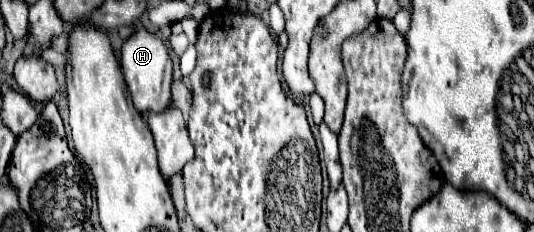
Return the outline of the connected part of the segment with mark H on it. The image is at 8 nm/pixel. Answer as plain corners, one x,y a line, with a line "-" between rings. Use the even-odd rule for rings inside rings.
138,27
130,39
124,41
120,51
120,65
132,93
134,107
140,113
148,111
164,111
170,105
170,83
172,83
172,59
168,55
166,45
150,33
146,27

